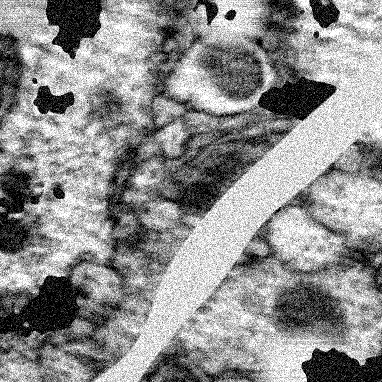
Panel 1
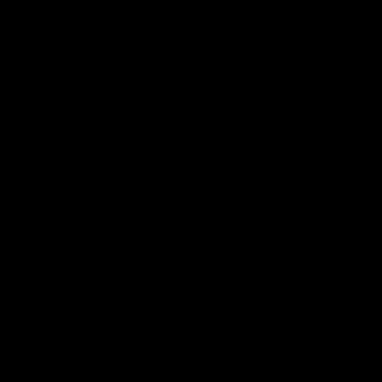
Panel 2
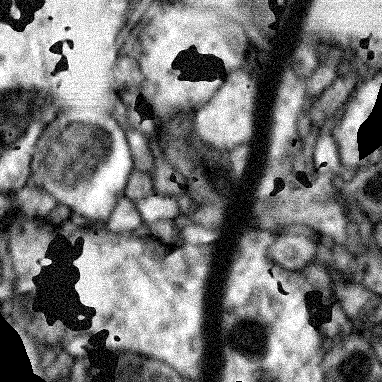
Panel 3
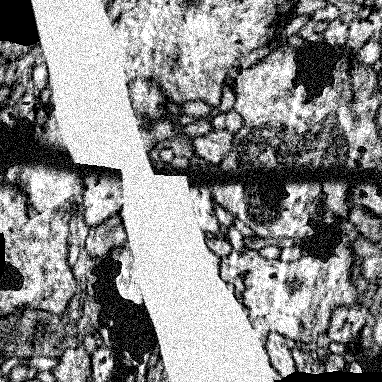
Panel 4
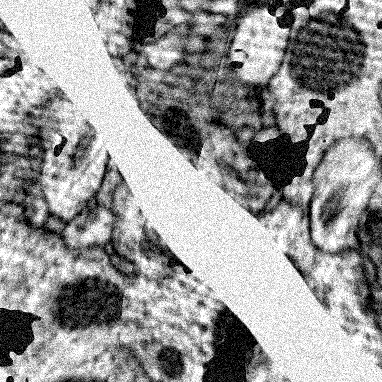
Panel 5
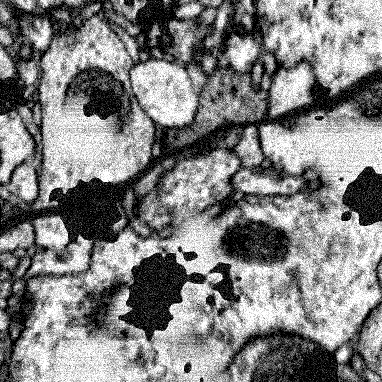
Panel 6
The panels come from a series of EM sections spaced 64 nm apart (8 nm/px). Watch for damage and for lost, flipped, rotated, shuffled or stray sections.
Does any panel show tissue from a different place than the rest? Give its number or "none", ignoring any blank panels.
4

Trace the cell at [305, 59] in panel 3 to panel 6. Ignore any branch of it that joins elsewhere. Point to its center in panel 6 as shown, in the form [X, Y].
[39, 32]

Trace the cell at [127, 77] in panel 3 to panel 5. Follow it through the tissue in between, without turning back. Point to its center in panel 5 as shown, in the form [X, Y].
[162, 53]

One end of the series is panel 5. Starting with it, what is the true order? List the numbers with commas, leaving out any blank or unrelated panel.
5, 6, 1, 3

